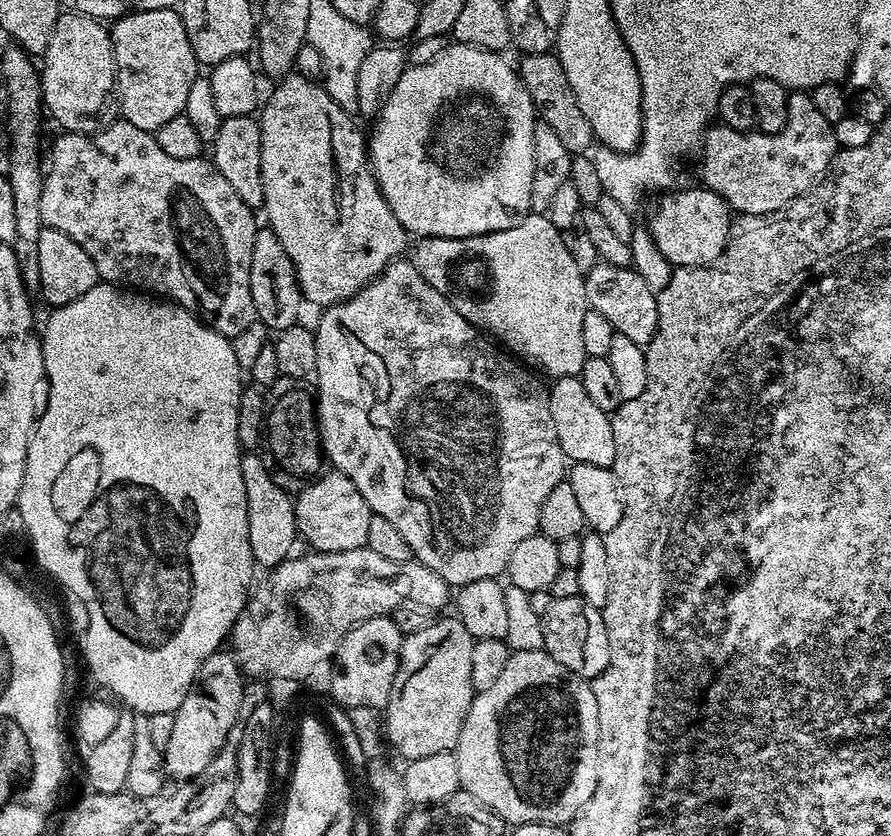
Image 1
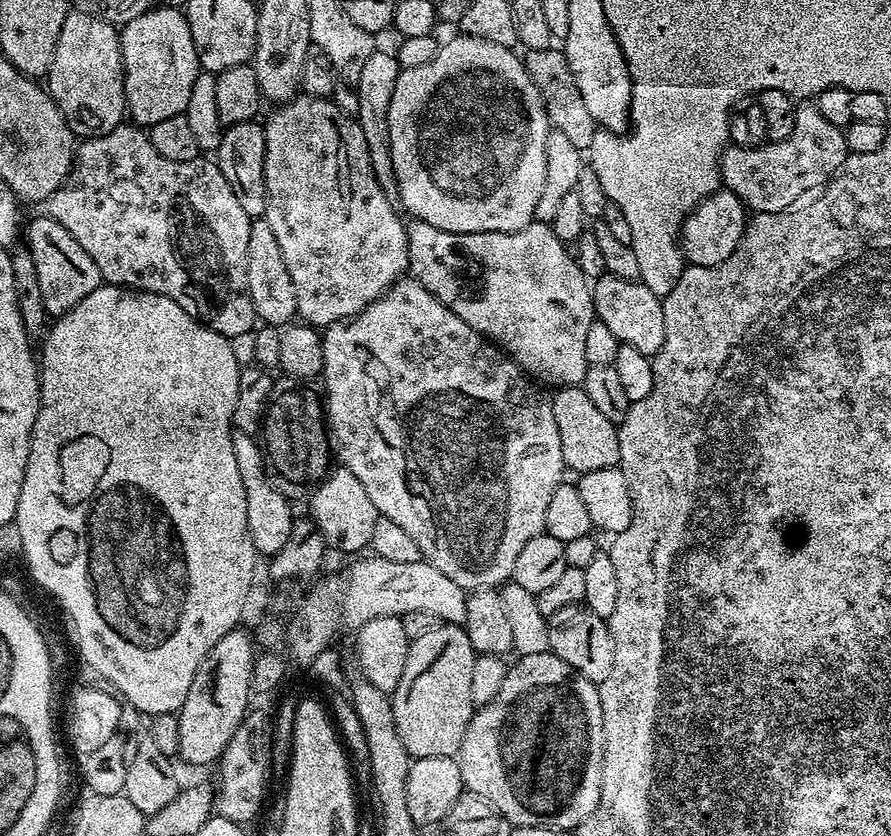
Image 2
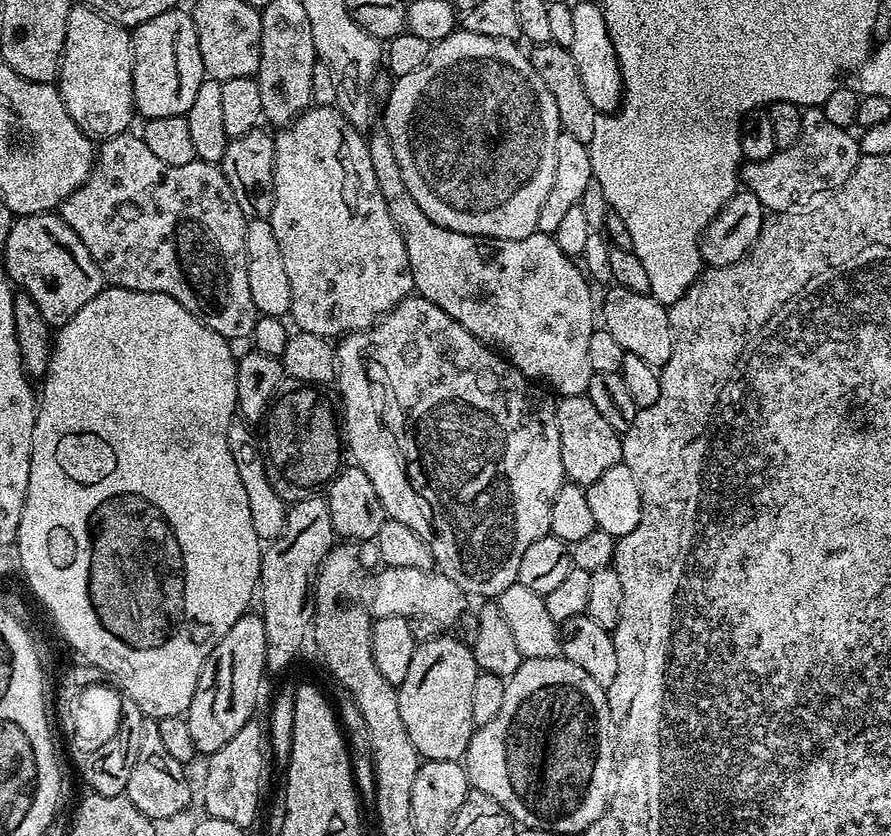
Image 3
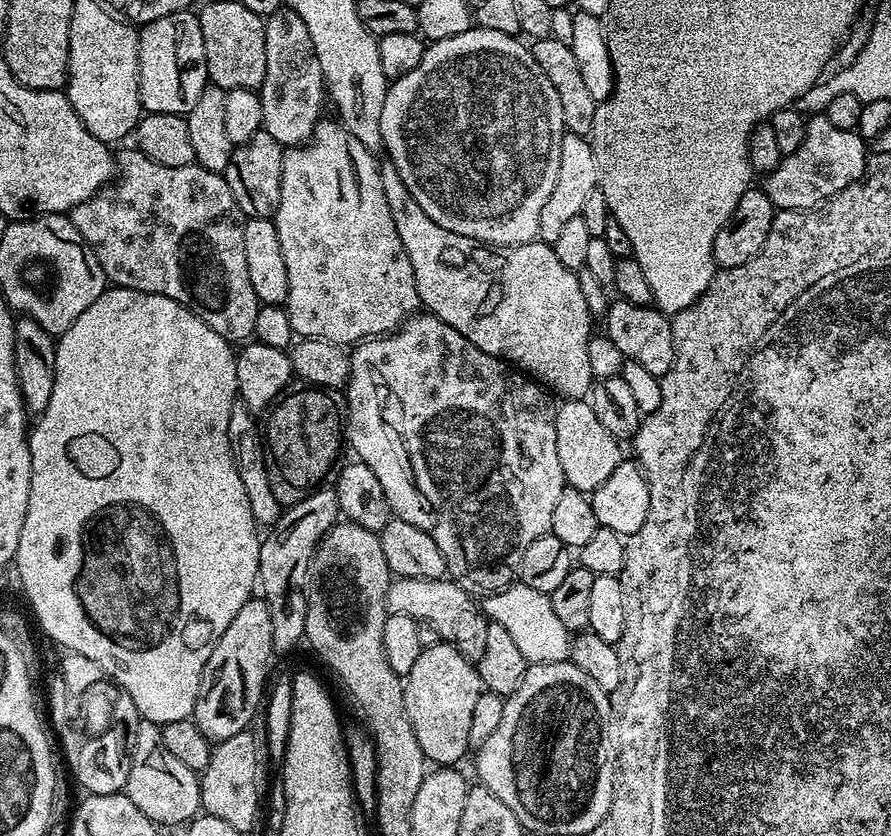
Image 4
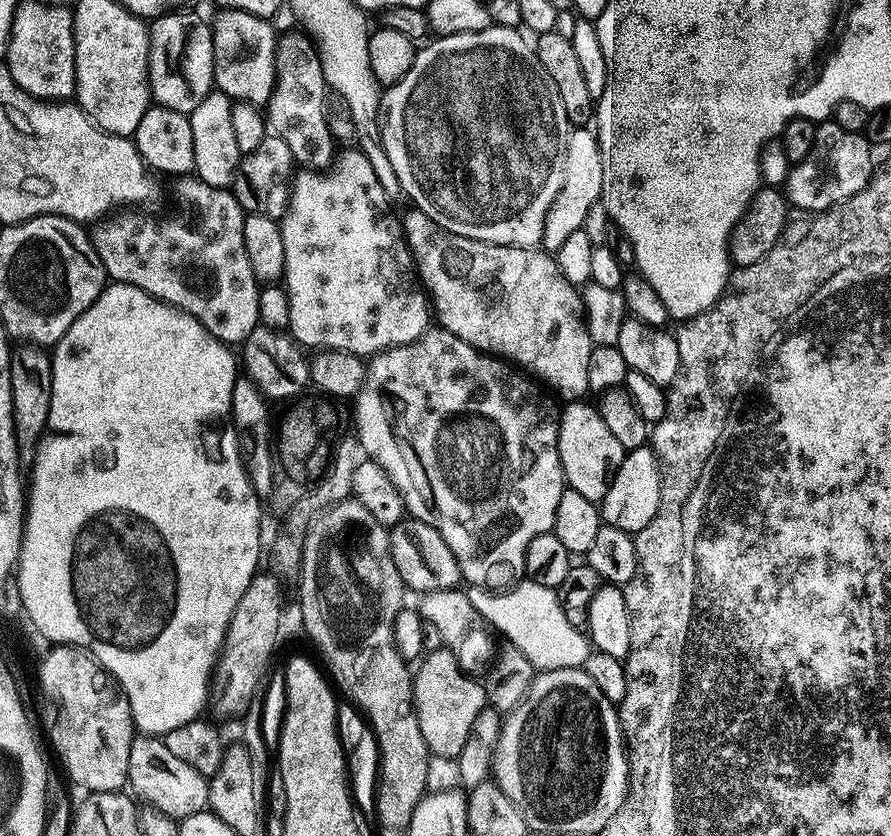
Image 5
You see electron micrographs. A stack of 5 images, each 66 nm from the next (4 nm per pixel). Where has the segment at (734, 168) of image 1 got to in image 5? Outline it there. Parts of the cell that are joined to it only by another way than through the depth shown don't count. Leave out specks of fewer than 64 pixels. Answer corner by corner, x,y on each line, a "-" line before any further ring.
829,118
816,124
816,141
808,157
791,165
782,191
791,207
805,213
824,212
846,198
861,192
870,182
874,171
872,164
873,145
868,143
863,132
842,130
835,120

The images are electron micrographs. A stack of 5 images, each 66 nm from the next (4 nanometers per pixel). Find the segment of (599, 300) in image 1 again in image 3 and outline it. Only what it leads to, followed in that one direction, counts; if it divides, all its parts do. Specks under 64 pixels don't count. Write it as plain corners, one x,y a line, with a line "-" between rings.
615,286
609,287
605,292
608,293
604,296
604,305
601,308
599,305
598,308
599,315
600,312
604,315
602,327
610,334
614,334
618,346
622,346
625,353
638,354
642,362
657,370
663,368
670,358
672,349
672,331
666,305
646,292
635,292

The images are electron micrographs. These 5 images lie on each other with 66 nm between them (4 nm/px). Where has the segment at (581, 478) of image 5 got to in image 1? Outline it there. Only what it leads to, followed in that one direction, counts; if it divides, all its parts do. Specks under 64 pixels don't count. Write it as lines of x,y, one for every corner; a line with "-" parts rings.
561,376
551,385
550,418
554,418
554,430
569,461
590,466
611,468
614,462
614,430
609,413
598,410
598,405
586,394
586,386
575,376

